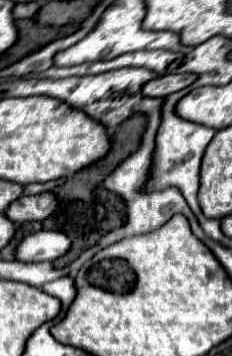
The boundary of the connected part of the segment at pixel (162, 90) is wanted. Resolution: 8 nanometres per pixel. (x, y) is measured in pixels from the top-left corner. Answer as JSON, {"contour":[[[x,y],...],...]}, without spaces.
{"contour":[[[165,74],[165,76],[149,80],[141,92],[151,98],[165,98],[177,90],[191,86],[195,82],[195,78],[197,78],[197,74]]]}

